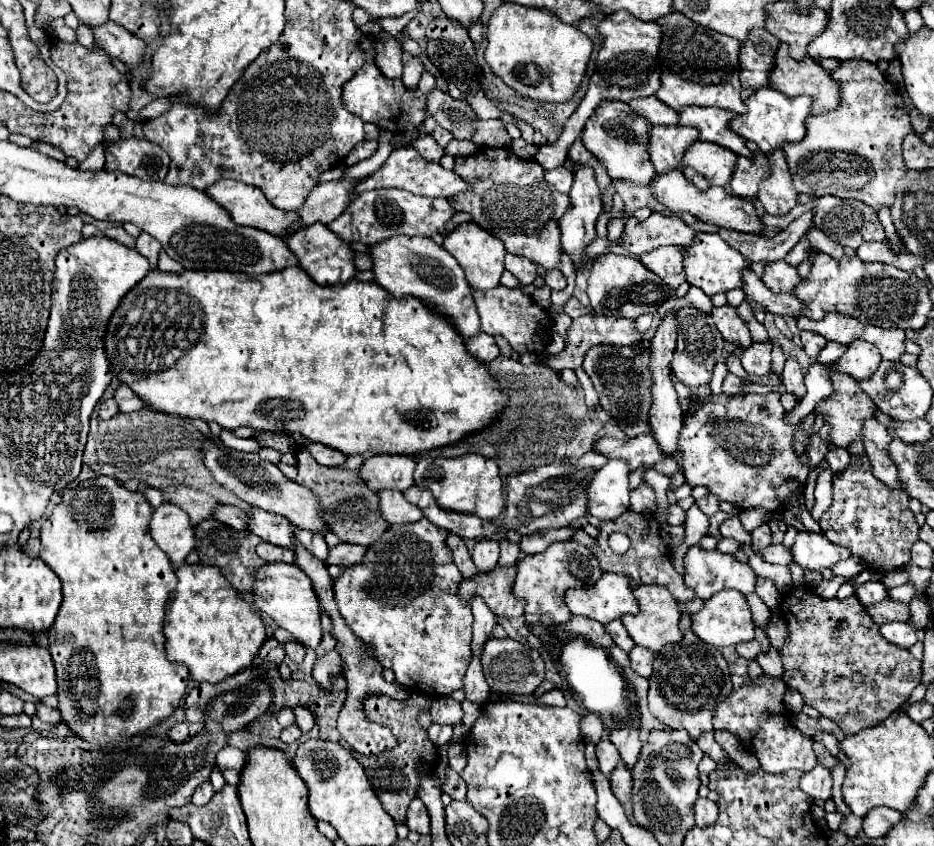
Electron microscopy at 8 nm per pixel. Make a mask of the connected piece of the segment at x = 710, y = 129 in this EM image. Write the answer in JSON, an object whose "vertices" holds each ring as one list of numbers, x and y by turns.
{"vertices":[[689,106,683,112,679,112,683,126,693,126,699,130,699,140,721,144,739,156,753,156,753,152,747,148,747,140,733,134,733,130,729,128,729,120,733,116,737,114,723,108,699,108,699,106]]}

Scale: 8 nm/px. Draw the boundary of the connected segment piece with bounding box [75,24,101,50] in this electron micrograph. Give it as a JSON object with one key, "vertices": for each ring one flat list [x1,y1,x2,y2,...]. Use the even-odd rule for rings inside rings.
{"vertices":[[79,26,77,30,77,40,79,40,79,44,83,44,85,48,93,48,93,50,99,50,101,46,97,46,97,40,95,40,95,36,93,36,93,30,89,28,89,26]]}

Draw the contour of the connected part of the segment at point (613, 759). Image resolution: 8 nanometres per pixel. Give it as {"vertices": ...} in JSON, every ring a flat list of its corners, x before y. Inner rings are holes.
{"vertices":[[601,738,597,742,597,760,599,760,599,770,605,776,611,776,613,768,619,762,619,752,617,752,617,748,607,738]]}

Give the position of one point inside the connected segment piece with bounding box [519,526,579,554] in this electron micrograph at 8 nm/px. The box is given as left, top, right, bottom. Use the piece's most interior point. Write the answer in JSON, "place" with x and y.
{"place":[539,542]}

